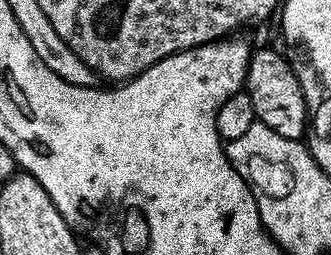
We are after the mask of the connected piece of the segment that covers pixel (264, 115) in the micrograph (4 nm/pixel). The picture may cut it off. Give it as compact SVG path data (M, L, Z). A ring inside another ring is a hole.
M261 48L249 57L249 69L245 75L244 91L249 93L256 123L271 126L275 134L283 138L301 140L307 132L307 109L305 95L299 86L299 78L293 65L284 55Z

